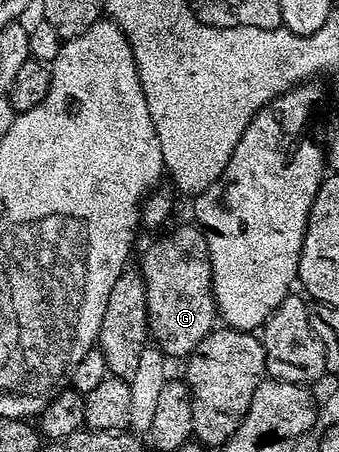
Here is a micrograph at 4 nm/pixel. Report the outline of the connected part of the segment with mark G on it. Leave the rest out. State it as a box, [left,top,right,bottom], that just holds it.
[138,226,218,360]

